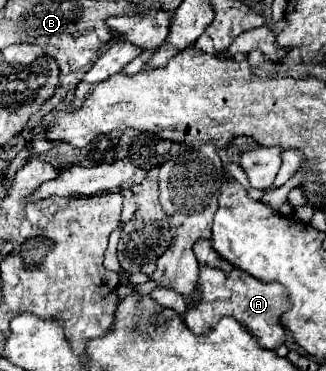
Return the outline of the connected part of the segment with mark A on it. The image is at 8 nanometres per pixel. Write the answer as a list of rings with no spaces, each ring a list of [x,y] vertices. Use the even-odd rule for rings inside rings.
[[[200,265],[198,287],[202,291],[202,301],[198,305],[190,307],[182,315],[186,327],[192,333],[196,333],[196,335],[210,333],[210,329],[222,317],[230,315],[236,321],[240,321],[256,337],[260,347],[278,349],[286,341],[286,329],[284,329],[280,319],[290,309],[290,301],[288,301],[286,289],[282,285],[278,285],[278,283],[262,283],[262,281],[254,279],[252,275],[248,275],[246,271],[240,271],[240,269],[224,273],[224,271],[218,271],[214,267],[210,269],[206,265]]]

